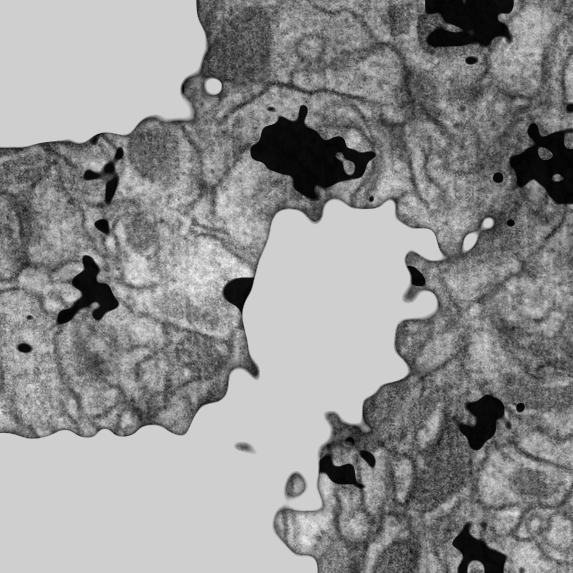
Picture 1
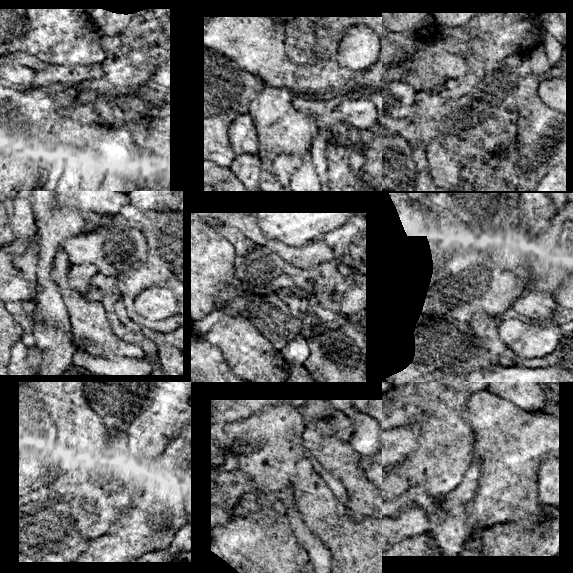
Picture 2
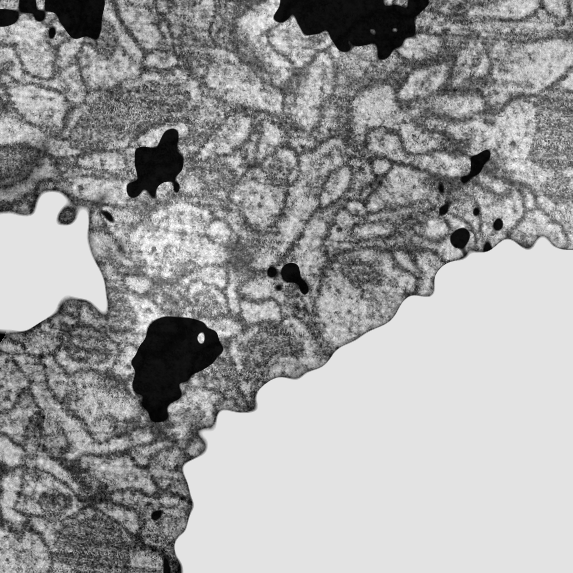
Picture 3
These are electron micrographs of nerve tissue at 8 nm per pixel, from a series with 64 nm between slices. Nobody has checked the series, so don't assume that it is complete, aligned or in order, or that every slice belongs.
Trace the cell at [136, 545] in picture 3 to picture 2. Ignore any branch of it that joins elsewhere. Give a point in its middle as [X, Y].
[259, 530]

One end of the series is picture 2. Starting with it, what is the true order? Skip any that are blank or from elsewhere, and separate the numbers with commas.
2, 1, 3

